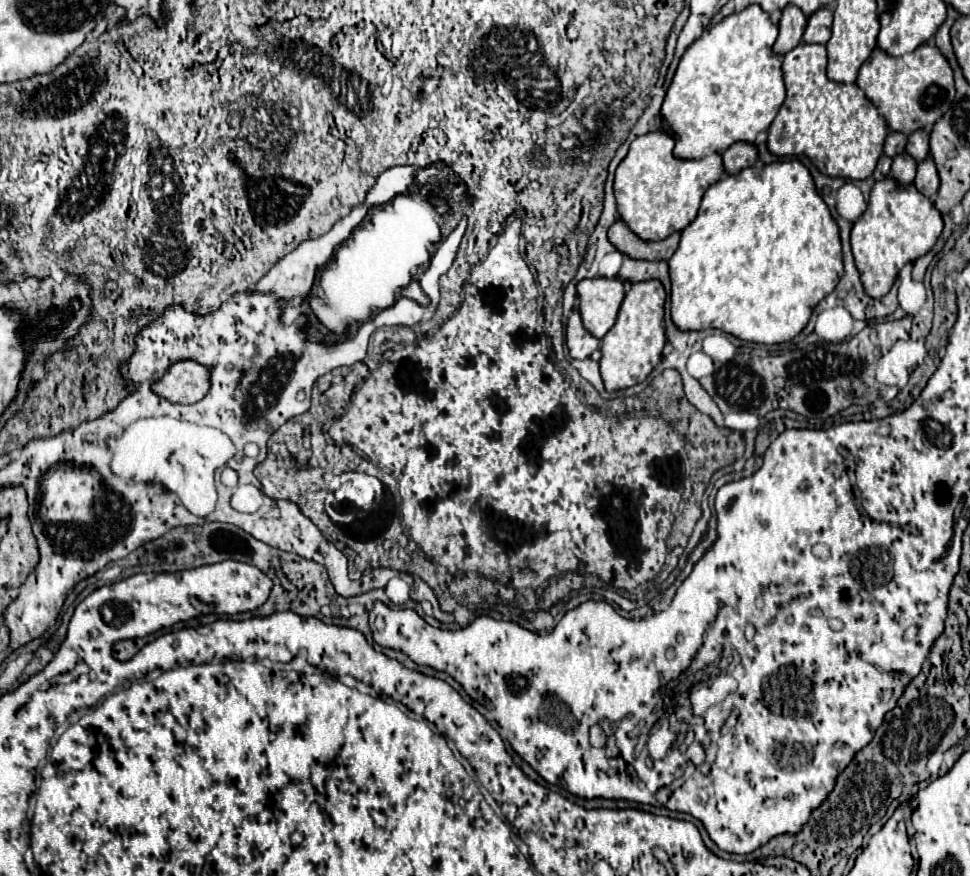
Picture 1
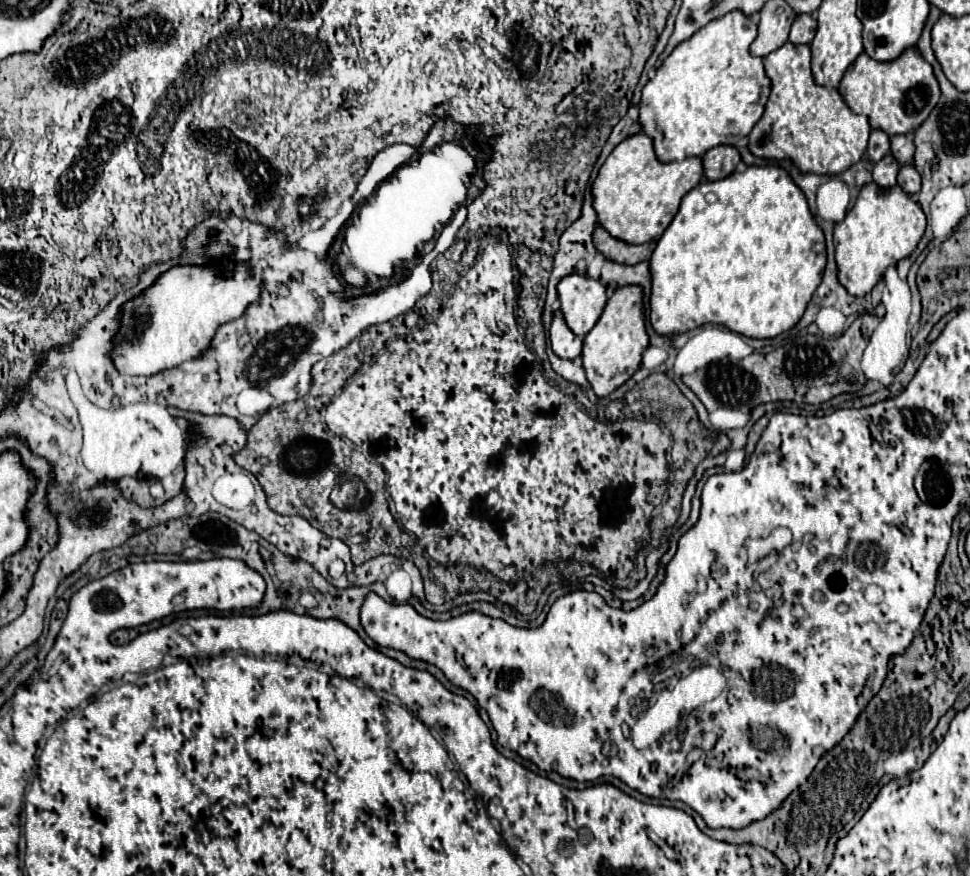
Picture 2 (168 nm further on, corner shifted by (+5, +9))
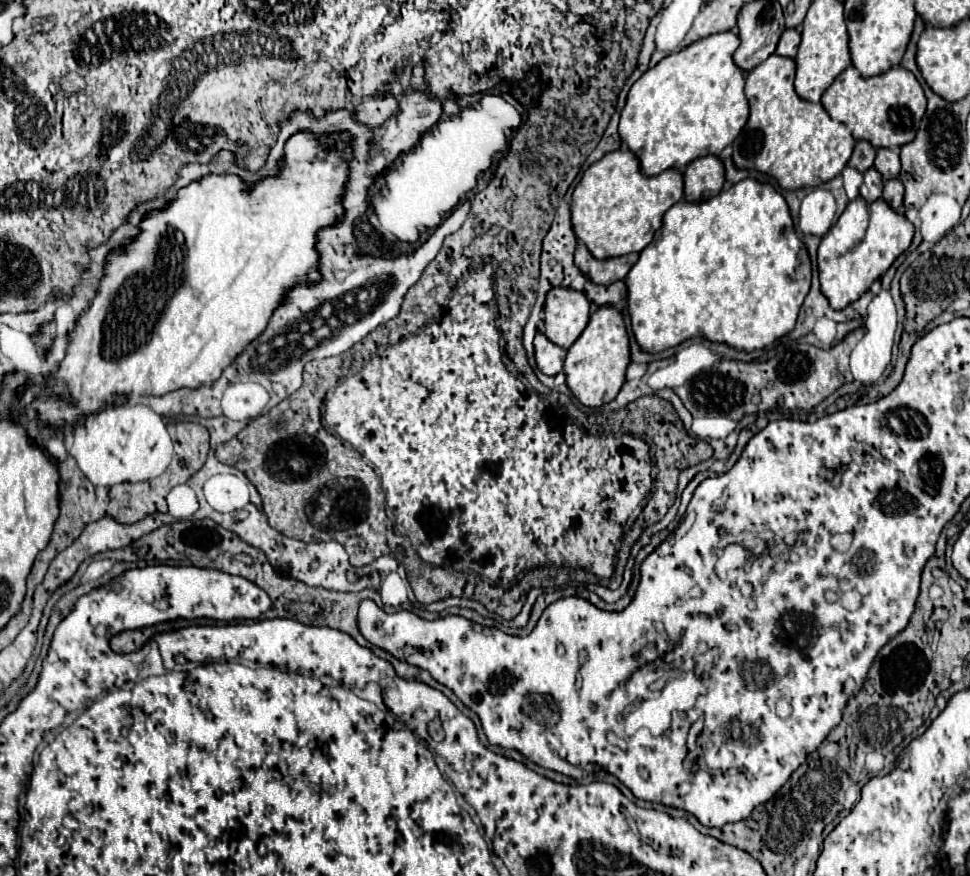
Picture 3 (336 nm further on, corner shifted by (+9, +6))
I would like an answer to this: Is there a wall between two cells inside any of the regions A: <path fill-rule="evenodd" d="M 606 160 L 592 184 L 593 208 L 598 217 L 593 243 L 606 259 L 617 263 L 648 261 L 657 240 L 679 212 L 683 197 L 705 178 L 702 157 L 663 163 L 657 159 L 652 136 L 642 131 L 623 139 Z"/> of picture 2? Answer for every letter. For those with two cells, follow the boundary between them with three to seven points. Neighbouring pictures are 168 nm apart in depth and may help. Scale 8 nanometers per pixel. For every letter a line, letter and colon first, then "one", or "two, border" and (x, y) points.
A: two, border (598, 224), (610, 234), (626, 242), (638, 244), (647, 240), (656, 240)

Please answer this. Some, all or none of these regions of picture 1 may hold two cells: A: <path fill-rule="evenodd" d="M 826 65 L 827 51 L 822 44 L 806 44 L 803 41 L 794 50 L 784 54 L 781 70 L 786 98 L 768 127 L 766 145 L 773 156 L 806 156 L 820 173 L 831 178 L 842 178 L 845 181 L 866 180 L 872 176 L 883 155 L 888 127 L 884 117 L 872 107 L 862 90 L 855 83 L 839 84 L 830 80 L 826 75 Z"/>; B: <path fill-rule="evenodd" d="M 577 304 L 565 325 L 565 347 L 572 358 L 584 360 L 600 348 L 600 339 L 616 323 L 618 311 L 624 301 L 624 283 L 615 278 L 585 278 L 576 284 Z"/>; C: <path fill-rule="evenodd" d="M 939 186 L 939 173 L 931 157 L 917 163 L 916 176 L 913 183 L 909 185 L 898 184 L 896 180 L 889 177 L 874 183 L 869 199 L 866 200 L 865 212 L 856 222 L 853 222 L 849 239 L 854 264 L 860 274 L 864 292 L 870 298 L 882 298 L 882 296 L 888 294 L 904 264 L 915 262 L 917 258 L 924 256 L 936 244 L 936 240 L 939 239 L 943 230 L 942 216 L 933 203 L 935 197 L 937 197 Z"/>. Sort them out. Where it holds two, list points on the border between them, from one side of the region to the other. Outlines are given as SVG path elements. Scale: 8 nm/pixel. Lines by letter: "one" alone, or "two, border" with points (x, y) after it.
A: one
B: two, border (575, 309), (579, 314), (581, 323), (599, 340)
C: two, border (913, 182), (913, 185), (932, 201)

